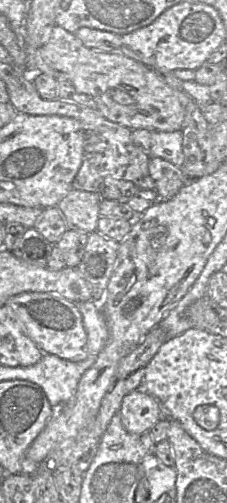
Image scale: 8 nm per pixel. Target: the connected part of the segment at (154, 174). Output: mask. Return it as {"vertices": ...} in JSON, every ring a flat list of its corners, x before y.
{"vertices":[[157,157,149,160,149,174,155,182,159,200,172,198,188,183,180,167]]}

